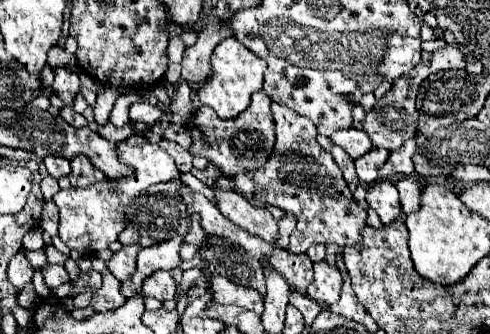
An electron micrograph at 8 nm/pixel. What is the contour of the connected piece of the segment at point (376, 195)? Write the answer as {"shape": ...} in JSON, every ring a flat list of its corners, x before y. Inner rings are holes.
{"shape":[[379,181,375,185,367,187,367,203,371,209,377,211,381,223,391,223,397,215,401,215,401,205,399,205,399,193,393,183,389,181]]}

